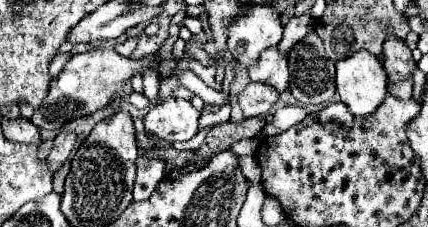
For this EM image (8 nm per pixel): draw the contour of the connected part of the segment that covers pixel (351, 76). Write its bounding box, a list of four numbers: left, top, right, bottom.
[337,51,387,115]

